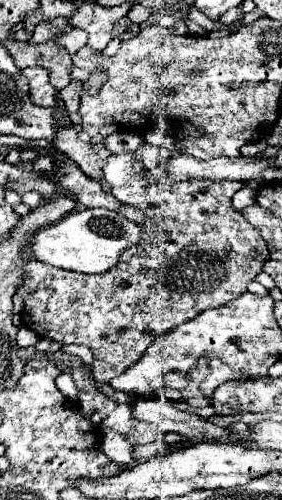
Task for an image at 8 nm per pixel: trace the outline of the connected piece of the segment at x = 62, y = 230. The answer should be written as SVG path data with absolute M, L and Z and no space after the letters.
M93 206L81 212L69 212L63 220L35 234L31 244L31 256L57 268L83 274L103 274L111 270L111 266L119 262L121 254L139 242L141 228L135 228L131 224L143 226L143 222L147 220L147 216L141 210L136 211L136 214L128 214L127 210L122 209L122 214L117 214L119 209L109 210L105 206Z

